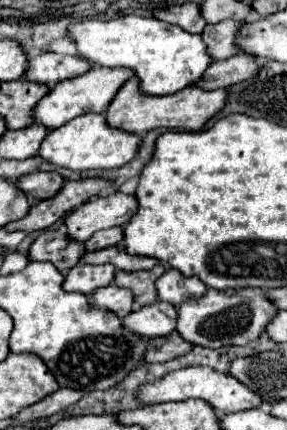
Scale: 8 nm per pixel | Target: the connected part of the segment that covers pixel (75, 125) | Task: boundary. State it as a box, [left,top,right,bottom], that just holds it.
[39,113,141,171]

